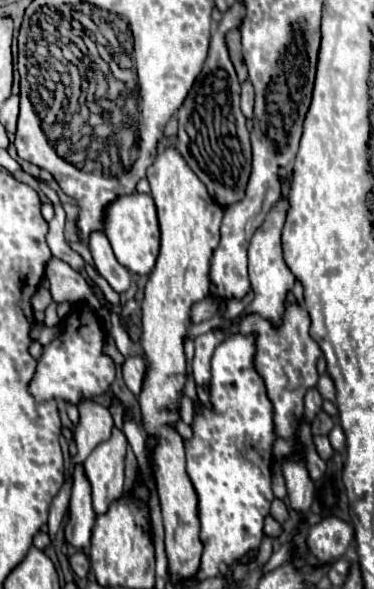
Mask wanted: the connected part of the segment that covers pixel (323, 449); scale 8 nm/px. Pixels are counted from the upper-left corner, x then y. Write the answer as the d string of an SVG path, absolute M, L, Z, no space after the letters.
M321 435L313 437L313 445L315 445L317 453L321 455L321 459L325 459L325 461L327 461L327 459L333 455L333 447L331 447L331 443L329 443L329 439L327 439L327 437L321 437Z

